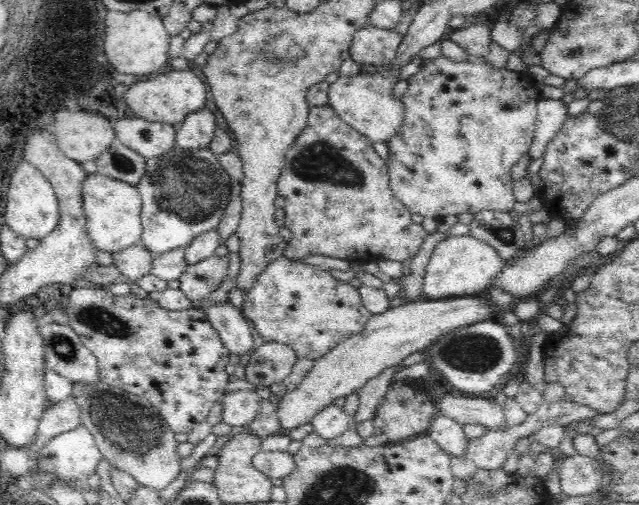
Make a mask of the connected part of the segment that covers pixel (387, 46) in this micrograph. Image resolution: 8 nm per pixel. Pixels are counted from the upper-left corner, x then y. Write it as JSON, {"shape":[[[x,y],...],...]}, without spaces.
{"shape":[[[368,25],[360,28],[352,39],[349,53],[360,66],[389,66],[395,59],[395,54],[403,34],[377,26]]]}

